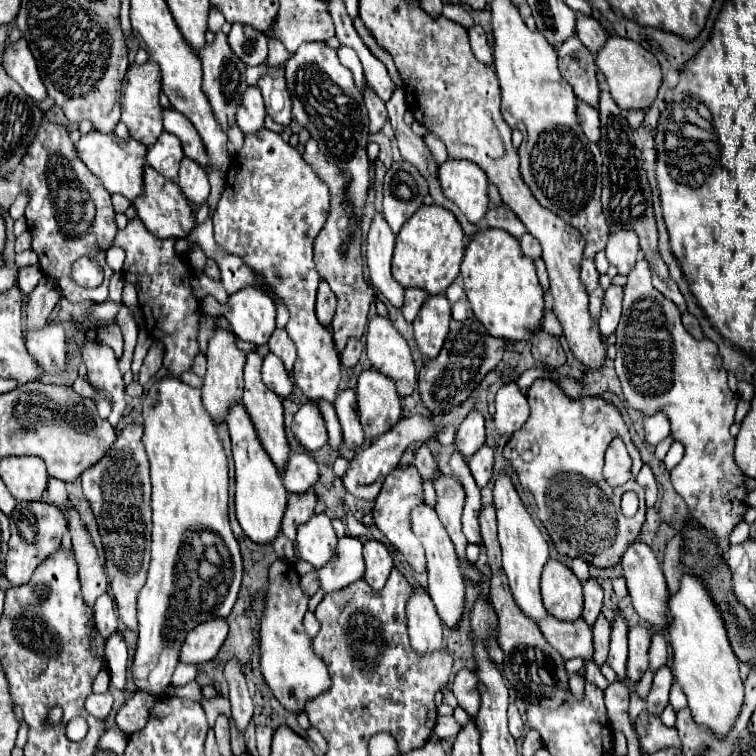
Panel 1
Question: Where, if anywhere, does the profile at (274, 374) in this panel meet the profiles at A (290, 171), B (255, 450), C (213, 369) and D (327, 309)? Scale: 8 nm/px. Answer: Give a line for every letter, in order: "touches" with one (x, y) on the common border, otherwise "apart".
A: touches (292, 379)
B: apart
C: apart
D: apart

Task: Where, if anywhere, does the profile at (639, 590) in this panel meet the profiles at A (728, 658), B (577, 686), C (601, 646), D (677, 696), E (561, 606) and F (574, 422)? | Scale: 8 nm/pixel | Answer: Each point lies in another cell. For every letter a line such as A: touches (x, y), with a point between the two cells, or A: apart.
A: touches (670, 614)
B: apart
C: apart
D: apart
E: apart
F: touches (626, 549)

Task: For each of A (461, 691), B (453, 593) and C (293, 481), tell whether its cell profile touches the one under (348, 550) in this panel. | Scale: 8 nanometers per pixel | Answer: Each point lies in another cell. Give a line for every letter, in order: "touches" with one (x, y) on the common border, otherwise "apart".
A: apart
B: apart
C: apart

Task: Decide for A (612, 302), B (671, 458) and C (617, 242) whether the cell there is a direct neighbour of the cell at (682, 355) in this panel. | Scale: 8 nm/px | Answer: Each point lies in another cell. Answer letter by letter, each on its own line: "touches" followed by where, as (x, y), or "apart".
A: touches (621, 310)
B: touches (683, 454)
C: touches (633, 266)

